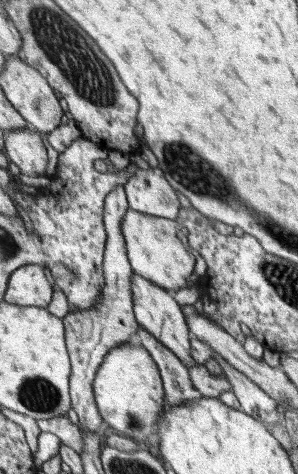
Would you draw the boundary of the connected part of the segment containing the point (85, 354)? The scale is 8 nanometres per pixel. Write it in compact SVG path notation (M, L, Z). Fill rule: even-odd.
M119 185L105 199L105 226L107 227L107 249L105 251L105 279L103 293L90 310L71 310L63 317L67 328L67 347L72 361L71 399L72 407L78 415L79 424L85 431L104 435L108 429L107 421L101 416L100 408L94 397L94 380L104 359L112 349L136 340L140 325L134 309L132 267L122 224L129 210L129 199L124 185Z

